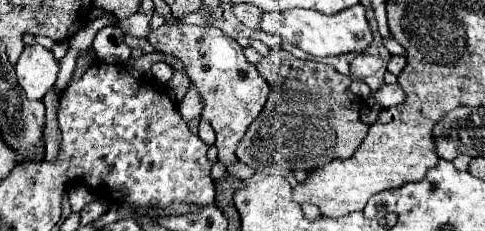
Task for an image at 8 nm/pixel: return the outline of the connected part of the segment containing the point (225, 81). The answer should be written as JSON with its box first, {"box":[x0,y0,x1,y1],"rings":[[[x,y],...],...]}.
{"box":[146,25,268,167],"rings":[[[162,25],[158,29],[152,29],[146,35],[146,41],[156,51],[174,55],[184,63],[190,83],[196,85],[204,101],[202,117],[208,119],[212,129],[216,131],[218,159],[226,167],[234,163],[238,141],[246,133],[248,125],[260,115],[268,99],[268,83],[260,77],[256,67],[246,61],[242,47],[212,25]]]}

